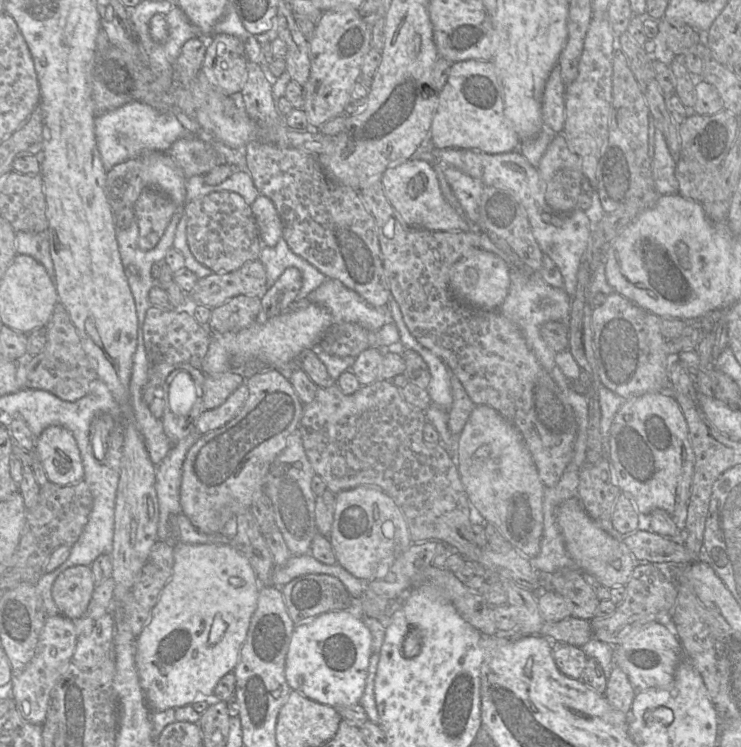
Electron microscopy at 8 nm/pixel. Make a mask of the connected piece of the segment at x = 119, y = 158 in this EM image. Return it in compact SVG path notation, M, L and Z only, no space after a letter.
M139 101L101 113L96 116L94 123L97 147L107 173L116 164L139 157L145 152L166 152L176 140L191 135L173 112L160 112Z

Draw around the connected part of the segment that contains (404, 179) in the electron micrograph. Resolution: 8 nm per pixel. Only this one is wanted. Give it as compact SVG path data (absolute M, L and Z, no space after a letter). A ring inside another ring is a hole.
M409 159L386 169L381 178L387 200L406 225L429 231L463 232L471 229L444 198L436 172L427 161Z

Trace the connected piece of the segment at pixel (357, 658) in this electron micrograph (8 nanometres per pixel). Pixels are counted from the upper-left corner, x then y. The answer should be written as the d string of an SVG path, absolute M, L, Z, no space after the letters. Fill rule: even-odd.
M336 610L295 625L285 659L285 677L293 691L332 707L359 704L364 693L372 635L353 610Z

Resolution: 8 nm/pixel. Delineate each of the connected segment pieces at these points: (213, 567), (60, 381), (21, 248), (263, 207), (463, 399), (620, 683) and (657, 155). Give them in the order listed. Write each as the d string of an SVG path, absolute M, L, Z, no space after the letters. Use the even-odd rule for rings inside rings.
M185 544L174 546L174 566L172 576L162 590L159 599L152 609L151 617L145 628L136 639L135 661L140 685L146 703L152 712L160 712L170 708L192 705L197 700L210 696L218 681L229 672L233 672L239 661L240 649L246 639L250 620L257 607L260 583L248 559L229 544Z
M62 303L56 304L46 330L47 341L43 350L18 362L17 381L22 389L45 390L64 401L75 402L84 397L90 383L98 379L96 368L85 353L78 332Z
M17 232L16 250L17 254L29 255L42 264L55 283L48 233Z
M260 194L251 208L263 245L274 247L282 238L282 224L274 203Z
M450 369L449 372L453 402L448 412L448 427L450 432L458 437L476 405L468 396L457 376Z
M614 666L607 679L604 696L616 710L629 714L637 691L631 684L627 674L618 666Z
M657 129L654 135L651 168L655 188L659 195L678 194L676 166L677 161L670 154L664 135Z

